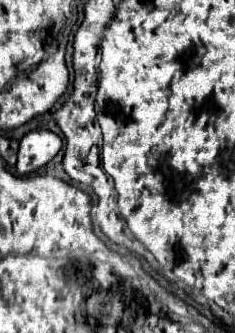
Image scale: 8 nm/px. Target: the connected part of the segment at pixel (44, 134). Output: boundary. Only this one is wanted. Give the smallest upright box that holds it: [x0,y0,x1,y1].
[16,130,62,174]

